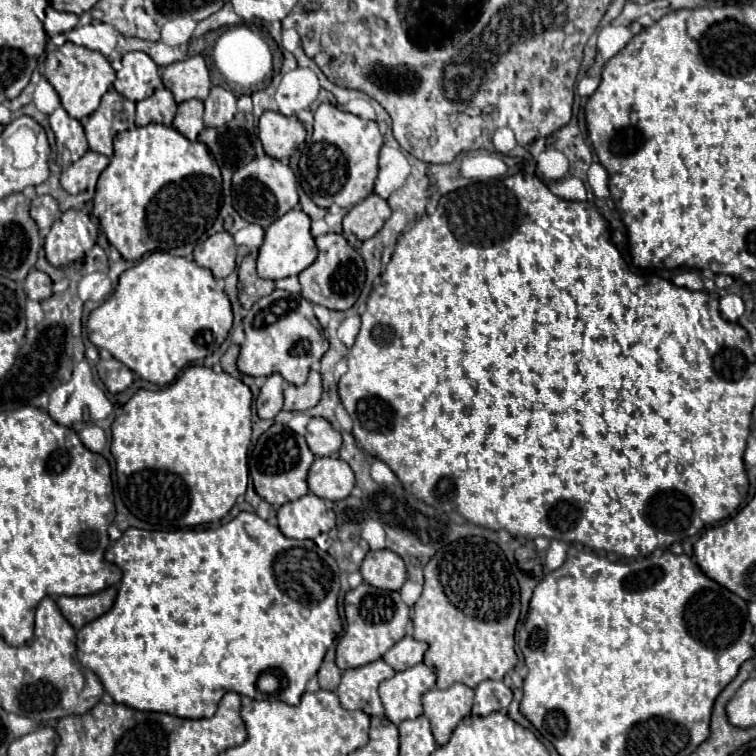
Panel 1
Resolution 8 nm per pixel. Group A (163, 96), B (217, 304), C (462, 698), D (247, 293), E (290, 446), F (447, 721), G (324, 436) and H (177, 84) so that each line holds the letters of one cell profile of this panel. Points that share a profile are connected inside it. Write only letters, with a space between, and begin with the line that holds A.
A
B
C F
D
E
G
H

